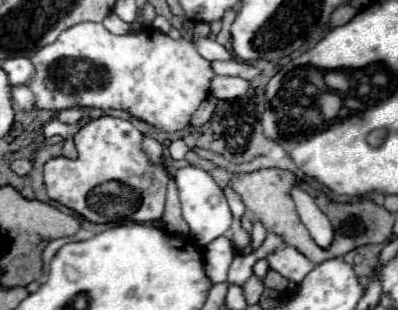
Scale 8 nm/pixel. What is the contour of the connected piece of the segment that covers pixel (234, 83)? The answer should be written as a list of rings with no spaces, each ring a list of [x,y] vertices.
[[[215,76],[211,80],[211,94],[221,100],[233,100],[249,90],[249,82],[235,76]]]

